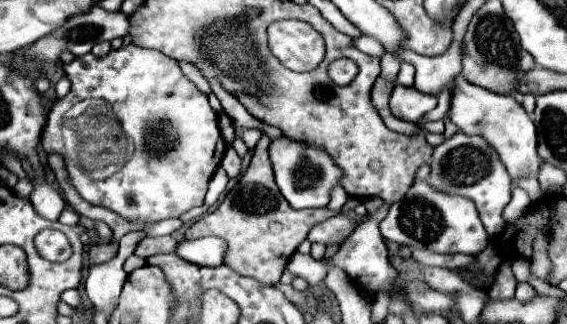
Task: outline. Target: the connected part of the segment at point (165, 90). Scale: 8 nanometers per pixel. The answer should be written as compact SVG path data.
M127 45L121 49L113 49L105 57L95 57L91 53L77 57L65 65L65 75L73 83L71 91L63 99L53 103L49 121L41 137L41 145L45 153L63 155L69 183L85 201L111 209L127 221L143 221L145 225L181 217L189 209L203 205L209 179L219 167L227 145L221 137L217 113L211 109L207 95L201 93L195 83L191 83L181 73L175 59L155 49Z

